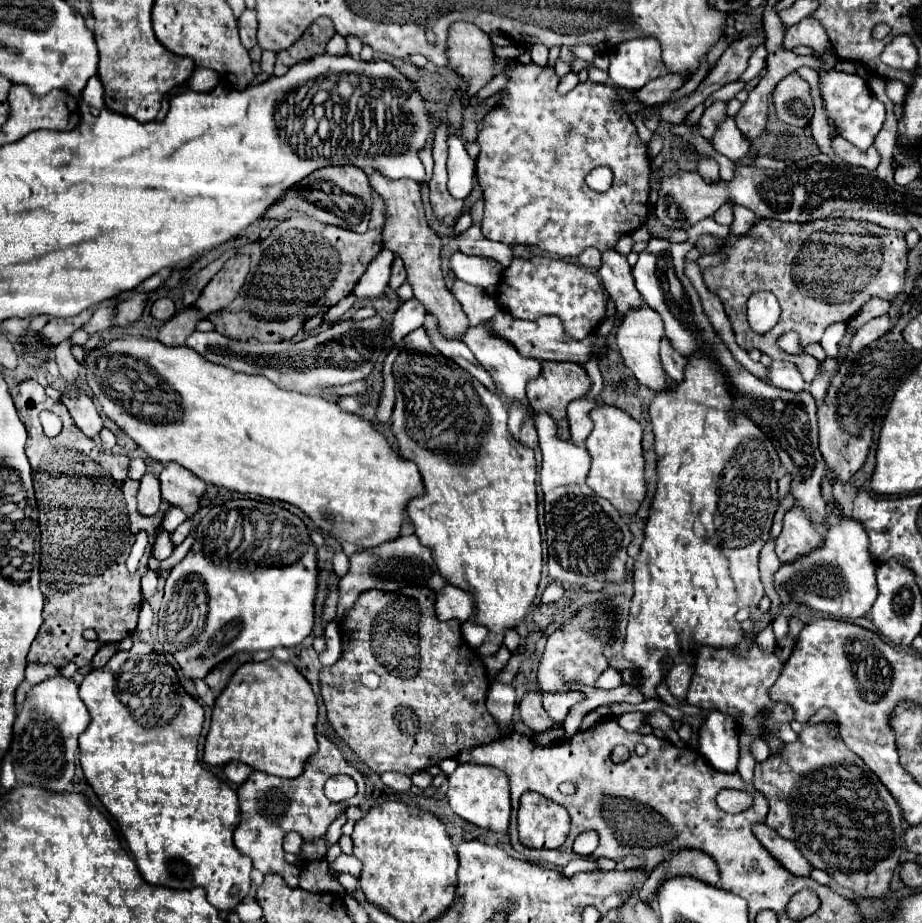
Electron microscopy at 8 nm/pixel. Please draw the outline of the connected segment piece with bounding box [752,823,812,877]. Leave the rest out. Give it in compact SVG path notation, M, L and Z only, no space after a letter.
M756 823L756 825L752 827L752 831L754 831L754 835L758 837L758 841L762 843L762 847L764 847L784 869L788 869L792 875L802 875L802 877L806 877L806 875L810 873L812 865L800 855L800 849L798 849L792 841L780 837L776 831L772 831L772 829L770 829L768 825L764 825L764 823Z

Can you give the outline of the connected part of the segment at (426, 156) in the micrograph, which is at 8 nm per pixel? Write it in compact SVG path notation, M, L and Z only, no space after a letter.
M434 135L426 141L425 146L419 151L419 157L422 159L422 163L424 163L424 167L426 167L426 179L420 183L420 187L422 187L422 191L426 191L426 183L430 181L430 177L432 177L432 150L433 150L433 141Z

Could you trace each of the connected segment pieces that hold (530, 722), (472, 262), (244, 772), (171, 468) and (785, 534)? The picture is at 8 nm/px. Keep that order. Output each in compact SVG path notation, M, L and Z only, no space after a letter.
M528 691L520 705L520 719L524 725L528 725L532 731L546 731L550 727L554 727L554 723L548 719L544 707L542 707L542 695L538 691Z
M460 251L450 257L450 269L456 273L458 279L486 289L502 279L502 265L498 261L476 255L464 255Z
M230 761L224 767L224 775L232 781L232 783L244 783L244 779L248 779L248 775L252 773L252 769L246 763L238 763L238 761Z
M168 463L158 479L162 485L162 499L180 507L186 515L194 515L198 511L198 495L204 495L208 485L192 471L178 463Z
M794 505L786 511L782 533L776 539L778 559L780 563L788 563L788 559L796 559L796 555L804 555L812 547L820 547L820 531L814 529L802 507Z

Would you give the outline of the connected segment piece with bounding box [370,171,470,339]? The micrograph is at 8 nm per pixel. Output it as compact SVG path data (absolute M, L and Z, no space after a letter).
M378 171L370 173L370 183L378 191L378 195L386 201L388 225L384 225L384 247L402 257L414 297L428 309L432 317L436 317L438 331L446 339L462 339L470 323L466 313L462 311L462 305L456 301L456 297L444 283L444 271L440 267L440 237L426 223L418 183L412 179L398 179L398 181L384 179L384 175L380 175Z

